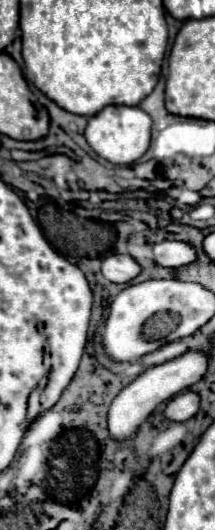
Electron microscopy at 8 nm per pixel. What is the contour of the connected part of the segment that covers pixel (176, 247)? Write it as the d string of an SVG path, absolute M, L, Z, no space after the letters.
M163 241L153 245L153 261L161 267L177 269L195 261L195 249L183 241Z

